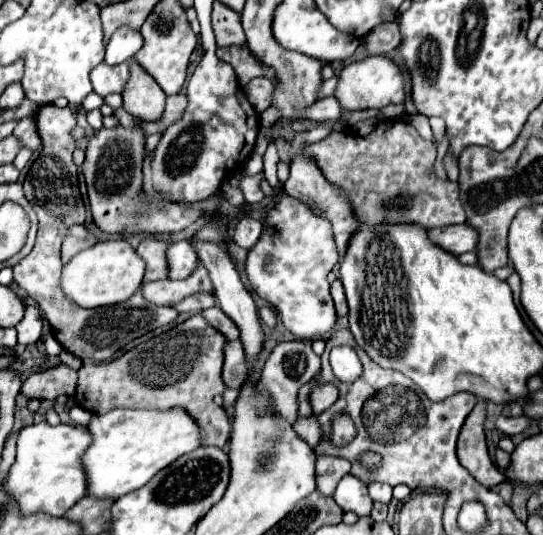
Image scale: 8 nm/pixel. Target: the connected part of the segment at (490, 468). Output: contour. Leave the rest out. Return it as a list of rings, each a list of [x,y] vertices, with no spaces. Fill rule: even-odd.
[[[477,401],[473,413],[465,419],[465,425],[461,427],[459,441],[457,441],[457,457],[459,463],[485,487],[495,487],[505,481],[503,471],[499,471],[487,451],[487,441],[485,441],[485,423],[487,415],[487,401]]]

